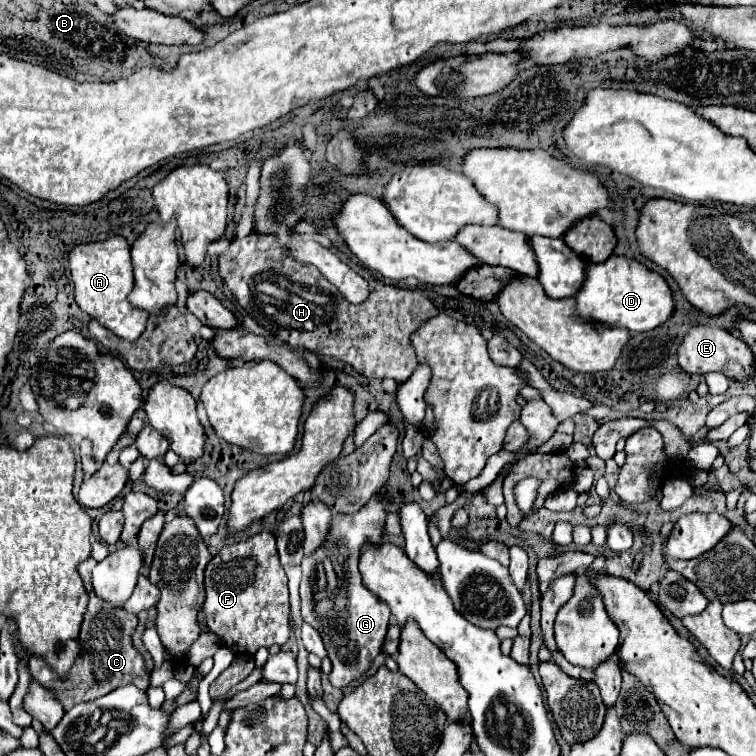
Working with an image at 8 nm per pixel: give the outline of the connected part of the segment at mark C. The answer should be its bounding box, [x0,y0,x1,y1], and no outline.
[30,557,148,711]

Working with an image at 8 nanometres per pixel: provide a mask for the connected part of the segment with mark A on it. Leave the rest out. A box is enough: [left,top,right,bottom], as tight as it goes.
[70,237,148,341]

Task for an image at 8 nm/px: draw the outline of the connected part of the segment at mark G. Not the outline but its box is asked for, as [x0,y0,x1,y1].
[300,495,390,689]

